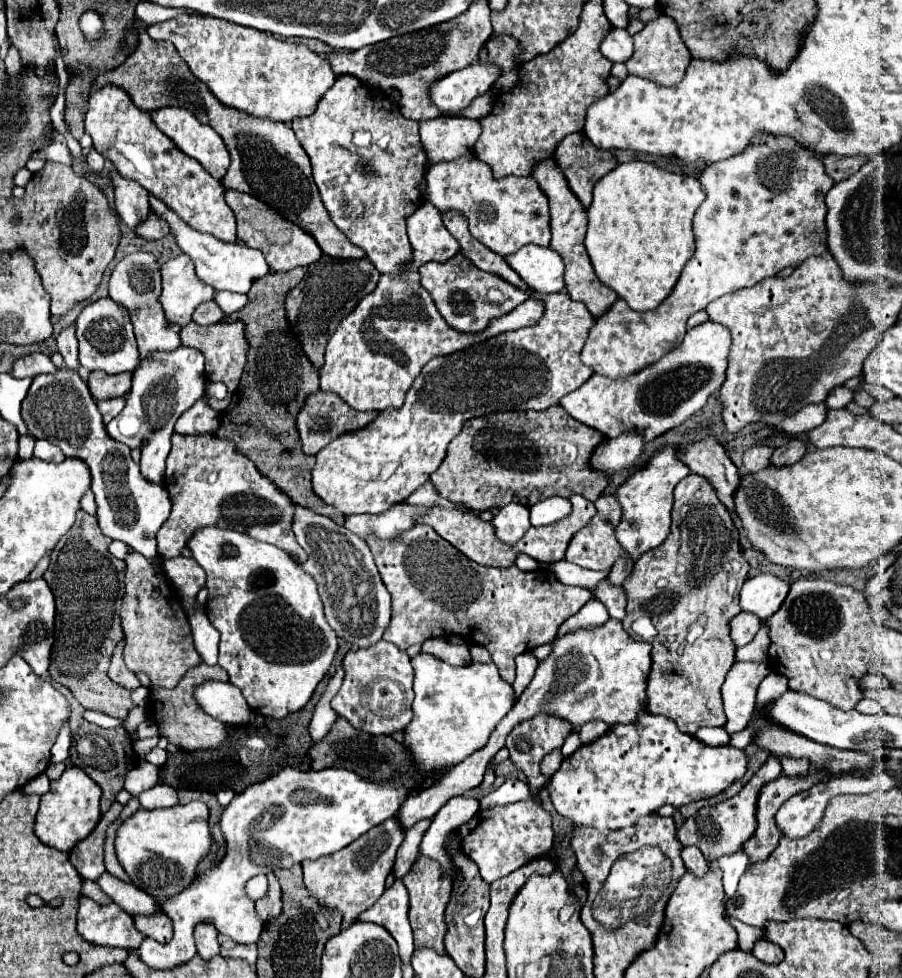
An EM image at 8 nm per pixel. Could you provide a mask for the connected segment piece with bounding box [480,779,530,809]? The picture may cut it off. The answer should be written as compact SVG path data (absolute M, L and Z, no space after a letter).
M506 779L504 785L500 785L498 789L490 791L488 795L484 795L480 799L480 809L490 809L494 805L506 805L506 803L522 801L522 797L530 797L528 785L520 779Z

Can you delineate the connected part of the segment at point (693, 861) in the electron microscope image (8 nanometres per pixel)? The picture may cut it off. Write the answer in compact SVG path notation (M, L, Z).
M684 847L682 853L680 853L680 857L682 857L686 869L690 869L692 873L704 875L708 871L708 861L700 853L700 849L696 849L696 847Z

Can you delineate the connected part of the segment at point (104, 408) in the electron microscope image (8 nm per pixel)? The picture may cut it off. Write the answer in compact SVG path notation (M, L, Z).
M116 397L116 399L104 399L104 401L100 401L98 403L98 409L100 409L104 421L110 423L124 409L124 405L126 405L124 397Z

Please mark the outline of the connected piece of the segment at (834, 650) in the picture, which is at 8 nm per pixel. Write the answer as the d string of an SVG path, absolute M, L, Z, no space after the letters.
M800 579L792 583L784 605L768 619L768 665L788 679L788 687L804 691L838 709L854 709L864 697L860 679L880 661L870 633L874 621L866 597L846 585L824 579Z

